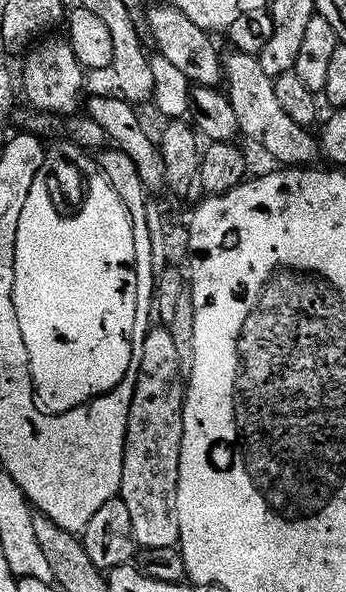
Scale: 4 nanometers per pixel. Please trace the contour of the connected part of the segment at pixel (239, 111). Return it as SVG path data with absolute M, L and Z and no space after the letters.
M229 52L223 58L225 64L224 85L231 104L235 108L235 116L239 116L239 128L244 137L249 137L257 146L262 146L271 157L285 168L313 168L322 161L321 143L313 138L306 127L295 124L275 96L274 79L263 72L260 57L251 54Z

